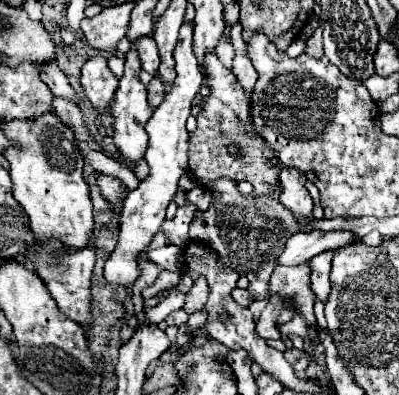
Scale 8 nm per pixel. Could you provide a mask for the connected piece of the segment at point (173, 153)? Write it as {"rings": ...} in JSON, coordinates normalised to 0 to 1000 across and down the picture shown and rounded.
{"rings":[[[484,56],[456,61],[451,96],[446,96],[446,111],[436,127],[441,203],[436,203],[426,233],[416,238],[411,258],[386,278],[381,299],[366,314],[366,334],[376,344],[376,359],[361,385],[361,405],[376,420],[376,441],[366,446],[366,456],[351,461],[351,471],[341,481],[321,486],[321,496],[311,501],[296,623],[281,638],[281,648],[266,658],[266,673],[261,673],[261,704],[276,719],[321,724],[321,719],[341,714],[341,704],[351,694],[341,648],[351,633],[371,628],[386,592],[406,572],[416,522],[426,516],[426,506],[436,501],[436,491],[446,481],[446,456],[471,430],[471,349],[476,344],[461,319],[466,319],[466,299],[476,294],[481,253],[496,238],[501,213],[506,213],[506,182],[501,182],[501,167],[496,167],[491,142],[481,132],[481,76],[486,76]]]}

